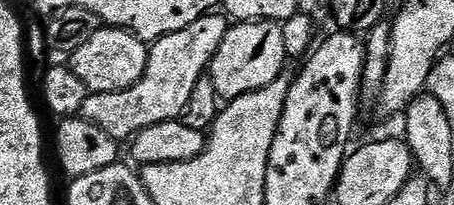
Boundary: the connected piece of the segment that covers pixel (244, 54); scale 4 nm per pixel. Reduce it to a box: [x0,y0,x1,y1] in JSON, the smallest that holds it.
[209,21,289,99]

